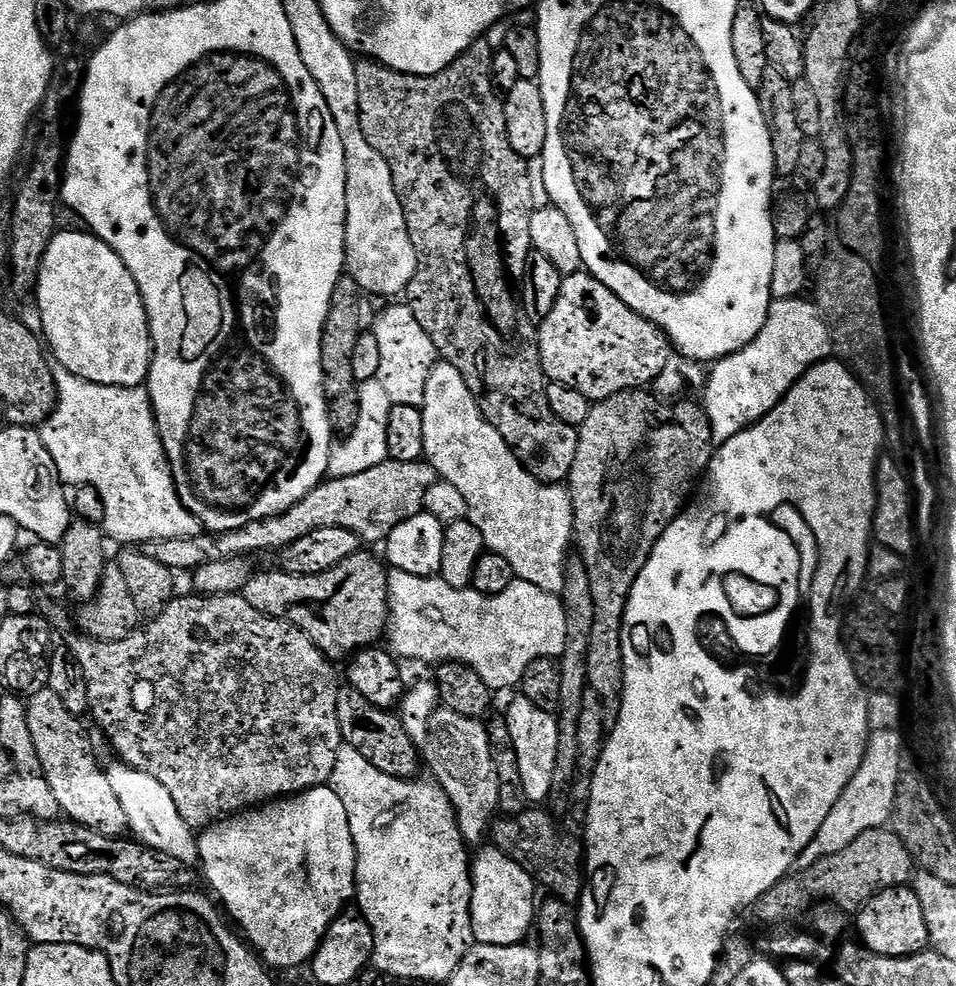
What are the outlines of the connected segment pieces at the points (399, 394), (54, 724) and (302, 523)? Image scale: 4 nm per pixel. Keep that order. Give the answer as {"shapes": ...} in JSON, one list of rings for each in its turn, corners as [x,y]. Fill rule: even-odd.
{"shapes":[[[[404,302],[391,304],[394,305],[388,307],[372,325],[382,353],[377,380],[389,395],[392,405],[414,406],[420,409],[424,405],[425,380],[438,362],[439,352],[430,341],[429,335],[422,330],[421,324],[414,318],[412,308]]],[[[48,687],[27,697],[30,738],[34,738],[34,750],[42,762],[46,782],[58,798],[61,813],[76,824],[86,826],[103,836],[124,836],[128,832],[126,814],[122,814],[122,802],[114,794],[108,781],[108,773],[96,761],[92,744],[84,733],[81,717],[70,714],[58,699],[58,694]]],[[[386,459],[370,470],[362,470],[348,476],[325,479],[306,498],[302,498],[290,510],[265,520],[255,520],[238,530],[219,534],[201,534],[190,538],[166,538],[153,540],[143,545],[142,551],[150,558],[162,562],[162,566],[177,573],[191,573],[197,568],[218,560],[245,557],[246,552],[268,552],[271,548],[282,550],[298,538],[326,526],[338,526],[358,534],[365,545],[384,542],[396,526],[414,518],[424,511],[426,490],[434,486],[438,479],[434,466],[423,459],[414,462],[398,462]],[[333,479],[333,480],[332,480]]]]}

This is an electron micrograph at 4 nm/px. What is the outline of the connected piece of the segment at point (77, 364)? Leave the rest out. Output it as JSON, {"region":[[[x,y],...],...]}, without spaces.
{"region":[[[57,231],[44,255],[40,275],[34,285],[35,303],[40,309],[44,327],[43,339],[55,363],[86,382],[119,388],[141,387],[148,379],[153,350],[152,327],[148,324],[144,299],[119,254],[106,242],[84,232]]]}

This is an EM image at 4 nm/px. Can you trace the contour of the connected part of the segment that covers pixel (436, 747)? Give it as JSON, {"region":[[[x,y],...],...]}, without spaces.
{"region":[[[440,706],[428,720],[426,735],[428,737],[424,744],[422,740],[422,756],[426,768],[436,775],[433,776],[435,783],[439,784],[452,803],[464,843],[469,846],[483,845],[500,807],[498,770],[494,770],[487,727],[479,720],[466,718],[466,714],[458,714]]]}

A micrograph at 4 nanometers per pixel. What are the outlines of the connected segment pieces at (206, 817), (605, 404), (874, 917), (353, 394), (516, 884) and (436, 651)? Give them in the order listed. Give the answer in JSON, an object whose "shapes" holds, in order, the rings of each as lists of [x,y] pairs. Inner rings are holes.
{"shapes":[[[[191,594],[192,596],[177,595],[155,618],[136,629],[126,638],[118,642],[94,640],[79,631],[73,630],[74,620],[60,604],[48,604],[42,608],[42,615],[48,622],[48,627],[57,633],[68,632],[63,643],[72,651],[74,658],[78,658],[78,666],[82,666],[82,674],[86,674],[88,687],[88,707],[90,716],[96,719],[96,724],[108,735],[112,748],[119,759],[130,768],[150,774],[166,790],[170,790],[170,798],[174,798],[174,806],[178,806],[178,814],[194,830],[203,830],[209,824],[237,815],[249,808],[278,800],[285,796],[294,796],[304,792],[307,788],[323,788],[331,781],[334,774],[334,762],[338,750],[342,746],[340,727],[338,726],[338,694],[340,688],[336,684],[336,672],[327,656],[318,650],[293,624],[284,620],[276,620],[272,616],[254,610],[250,602],[246,602],[243,595],[225,594],[210,596],[207,594]]],[[[633,390],[630,392],[619,392],[605,400],[595,401],[591,405],[586,422],[579,426],[578,431],[580,433],[578,454],[574,454],[574,466],[572,467],[572,473],[568,475],[567,483],[570,485],[570,495],[572,497],[574,544],[575,547],[580,547],[578,549],[578,555],[586,566],[586,574],[590,574],[590,594],[594,597],[594,630],[590,630],[590,634],[588,635],[588,686],[596,691],[598,698],[602,702],[605,725],[611,726],[618,722],[620,711],[622,710],[622,698],[624,697],[622,626],[624,625],[624,611],[628,605],[628,595],[638,578],[638,574],[642,574],[642,566],[646,566],[646,562],[650,558],[650,554],[654,550],[658,538],[670,526],[670,522],[674,522],[676,517],[680,515],[682,509],[685,507],[686,501],[693,495],[698,481],[708,471],[708,463],[712,460],[714,451],[712,427],[708,421],[708,415],[704,413],[703,407],[691,399],[680,398],[675,402],[665,402],[661,397],[653,394],[651,391]]],[[[912,886],[887,888],[870,898],[855,913],[854,928],[860,931],[859,943],[874,954],[909,956],[929,947],[925,915]],[[856,916],[856,920],[855,920]]],[[[347,274],[340,276],[334,286],[334,294],[330,298],[330,310],[326,314],[326,322],[322,330],[322,386],[328,407],[328,417],[332,423],[333,433],[351,433],[358,422],[360,413],[360,389],[354,378],[354,369],[350,358],[354,354],[354,346],[362,331],[360,325],[360,299],[362,293],[358,282]]],[[[484,846],[475,853],[471,861],[472,870],[472,929],[474,941],[478,944],[490,946],[514,946],[525,943],[529,939],[534,928],[534,921],[538,911],[538,899],[536,900],[537,881],[514,858],[510,858],[504,852],[500,852],[495,846]]],[[[400,571],[388,573],[388,627],[387,647],[401,661],[421,660],[424,664],[465,664],[470,666],[493,690],[513,688],[519,685],[526,666],[538,658],[559,658],[566,650],[566,610],[564,601],[557,593],[547,592],[530,582],[517,579],[502,594],[487,596],[473,592],[471,587],[455,588],[439,575],[415,577]]]]}

